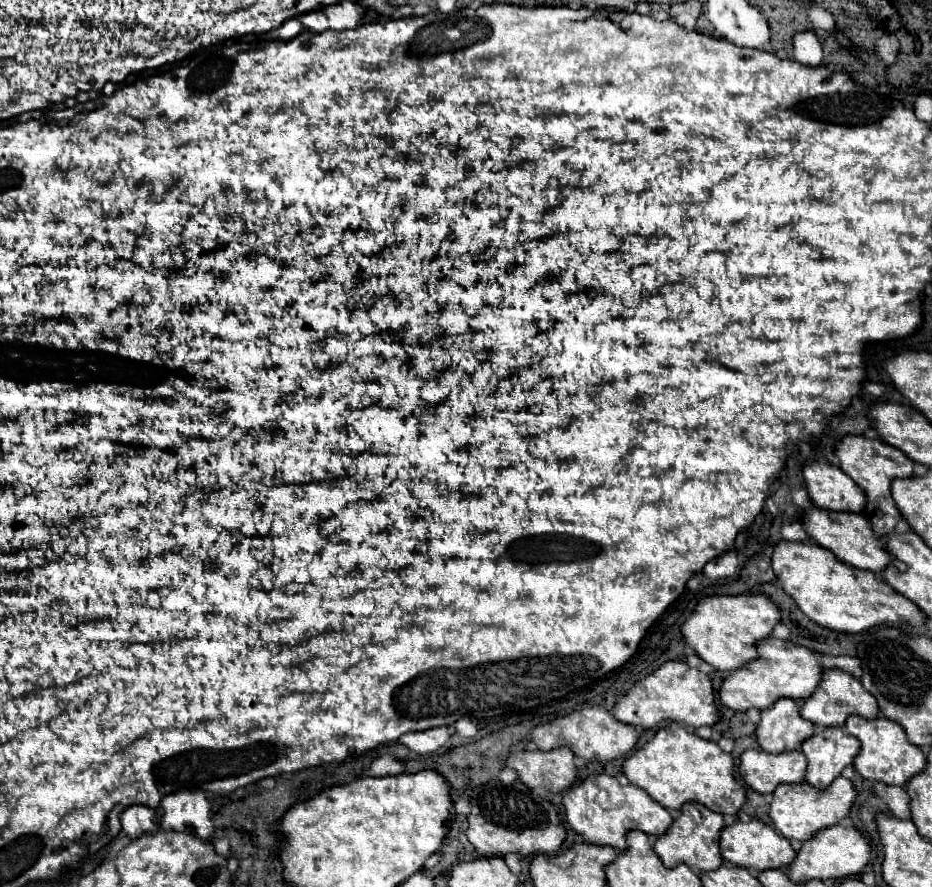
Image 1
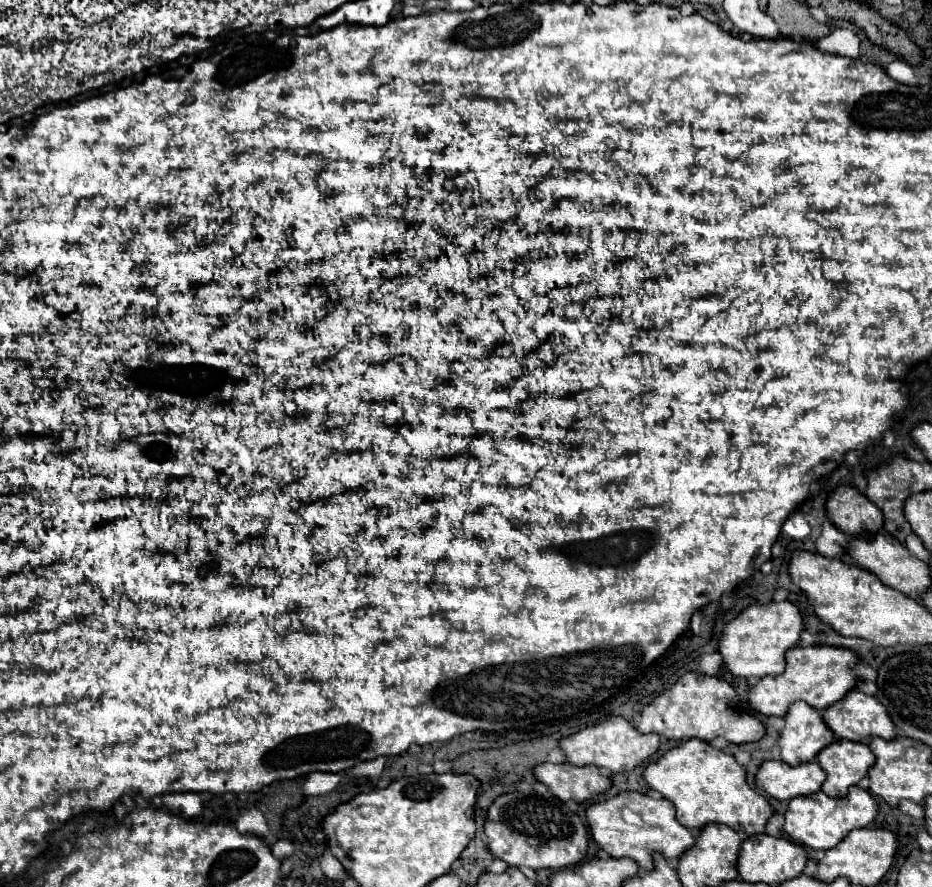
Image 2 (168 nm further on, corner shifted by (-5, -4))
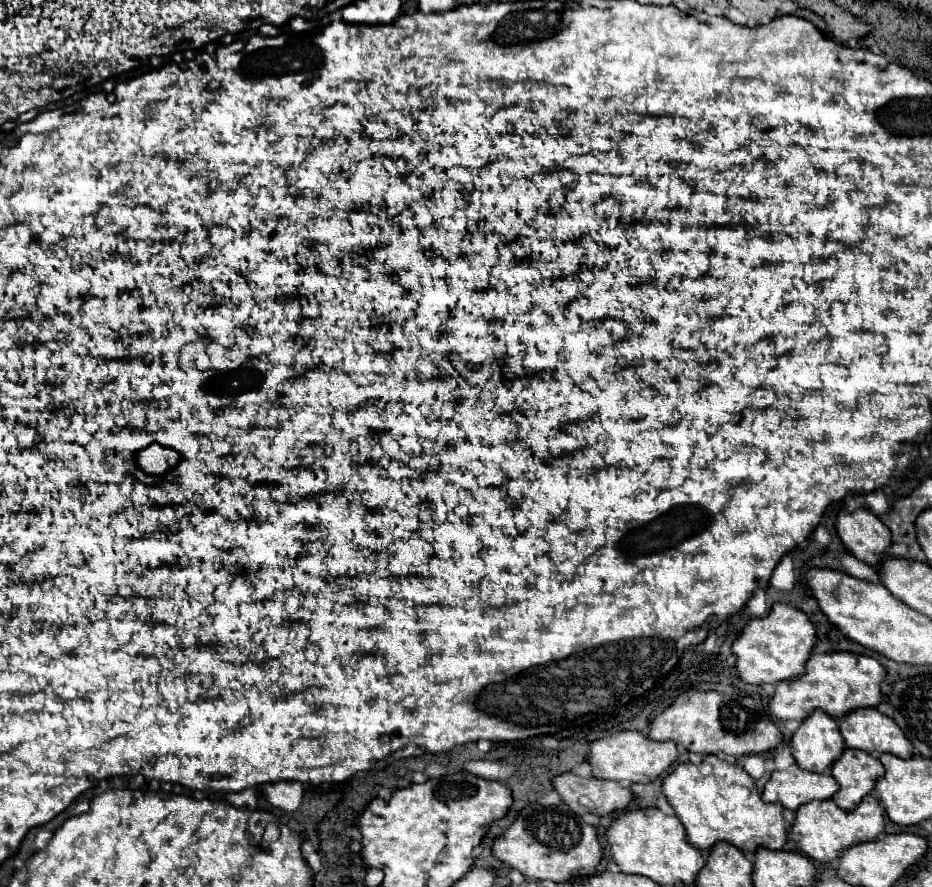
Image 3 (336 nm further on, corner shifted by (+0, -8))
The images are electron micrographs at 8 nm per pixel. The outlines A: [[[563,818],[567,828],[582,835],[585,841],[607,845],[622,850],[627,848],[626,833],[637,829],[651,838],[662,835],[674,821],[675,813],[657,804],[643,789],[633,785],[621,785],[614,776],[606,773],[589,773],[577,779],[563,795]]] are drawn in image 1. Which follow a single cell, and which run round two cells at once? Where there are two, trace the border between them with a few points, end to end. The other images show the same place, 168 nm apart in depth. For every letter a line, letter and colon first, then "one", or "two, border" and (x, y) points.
A: one

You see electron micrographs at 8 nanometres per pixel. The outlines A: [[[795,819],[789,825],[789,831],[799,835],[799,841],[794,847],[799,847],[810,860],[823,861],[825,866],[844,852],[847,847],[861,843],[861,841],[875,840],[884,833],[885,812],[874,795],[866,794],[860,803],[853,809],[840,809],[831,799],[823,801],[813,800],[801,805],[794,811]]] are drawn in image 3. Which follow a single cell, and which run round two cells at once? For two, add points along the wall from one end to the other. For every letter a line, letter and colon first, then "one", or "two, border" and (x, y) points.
A: one

